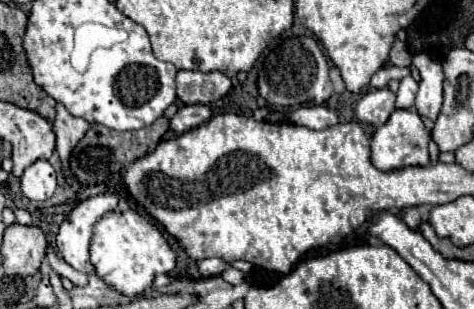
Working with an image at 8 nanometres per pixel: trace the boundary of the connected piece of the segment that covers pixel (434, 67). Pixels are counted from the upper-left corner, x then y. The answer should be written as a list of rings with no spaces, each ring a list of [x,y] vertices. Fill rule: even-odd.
[[[414,55],[412,57],[414,67],[420,71],[420,91],[416,95],[416,111],[420,117],[436,119],[438,111],[442,107],[442,67],[440,61],[432,59],[430,55]]]

